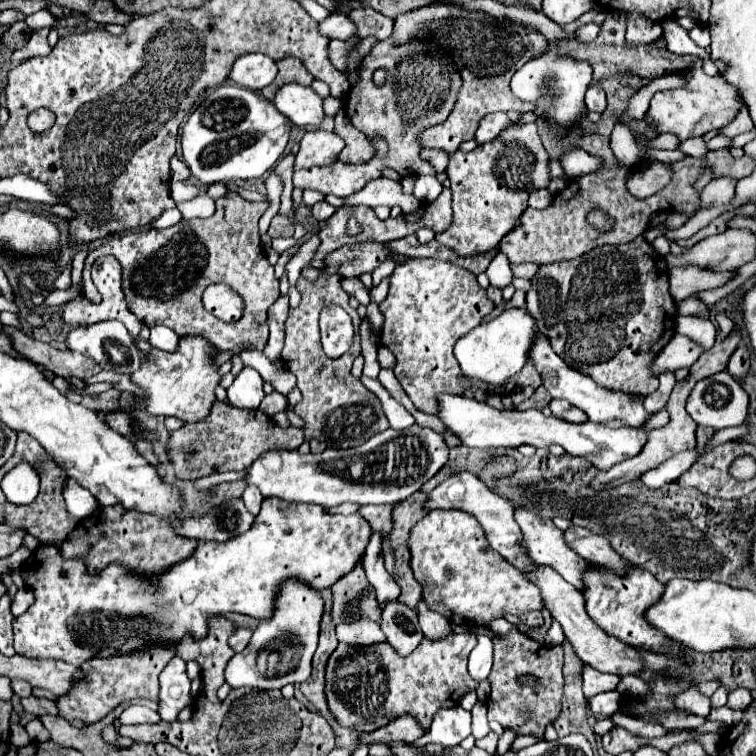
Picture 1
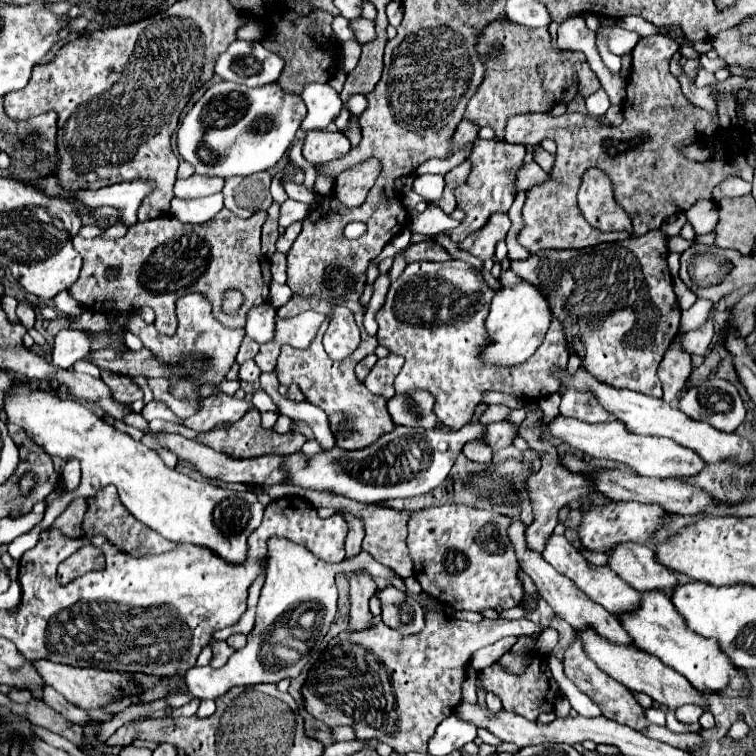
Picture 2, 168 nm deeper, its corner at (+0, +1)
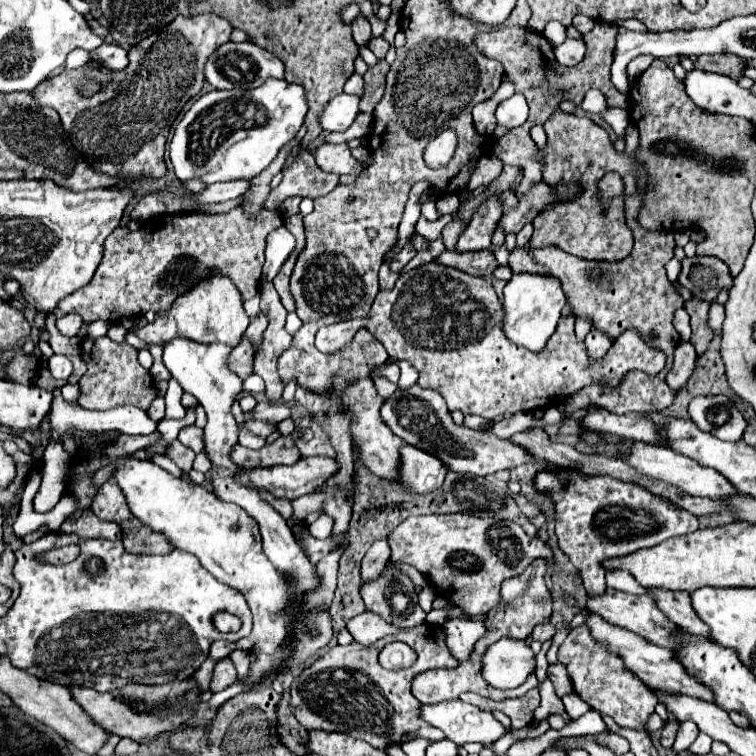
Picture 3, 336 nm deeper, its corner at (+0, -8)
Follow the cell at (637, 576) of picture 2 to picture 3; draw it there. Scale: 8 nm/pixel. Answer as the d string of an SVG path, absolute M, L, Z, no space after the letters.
M650 590L650 596L654 596L660 602L660 608L672 622L676 622L680 628L688 630L690 634L702 636L706 640L712 640L710 628L704 626L704 622L698 618L698 614L692 608L692 600L688 592L670 592L670 590Z

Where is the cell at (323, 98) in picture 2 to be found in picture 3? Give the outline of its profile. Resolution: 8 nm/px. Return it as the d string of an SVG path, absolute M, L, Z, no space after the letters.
M338 94L332 98L322 112L320 124L326 132L344 132L352 126L356 116L360 114L360 96Z

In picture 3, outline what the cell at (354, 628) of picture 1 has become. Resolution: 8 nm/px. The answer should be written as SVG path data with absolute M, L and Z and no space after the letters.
M380 538L370 546L370 550L366 552L366 556L362 560L362 580L364 578L376 578L376 574L380 574L380 570L384 570L388 560L390 560L388 540Z

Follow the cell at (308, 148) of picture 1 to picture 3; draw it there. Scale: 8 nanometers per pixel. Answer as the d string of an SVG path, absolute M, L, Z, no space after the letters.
M320 144L314 152L316 164L324 172L332 174L352 174L358 176L362 172L362 164L352 156L348 144Z

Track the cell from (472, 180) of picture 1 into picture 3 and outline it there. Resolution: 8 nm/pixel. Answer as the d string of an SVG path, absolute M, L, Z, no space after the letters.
M498 196L488 198L476 214L472 216L470 224L464 228L464 232L458 238L456 250L458 252L472 252L472 250L486 250L492 244L492 234L500 222L502 208L498 202Z

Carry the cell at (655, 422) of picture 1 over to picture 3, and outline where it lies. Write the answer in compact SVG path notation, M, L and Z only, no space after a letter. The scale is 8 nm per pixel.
M696 396L688 408L692 422L720 440L740 440L746 428L744 416L726 396Z

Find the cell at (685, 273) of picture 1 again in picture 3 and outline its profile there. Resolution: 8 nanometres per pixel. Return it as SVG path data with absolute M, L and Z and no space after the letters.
M712 256L684 258L678 282L684 288L688 288L692 294L700 294L700 298L708 298L708 302L714 302L716 294L722 288L732 286L728 266L724 266L724 262Z

